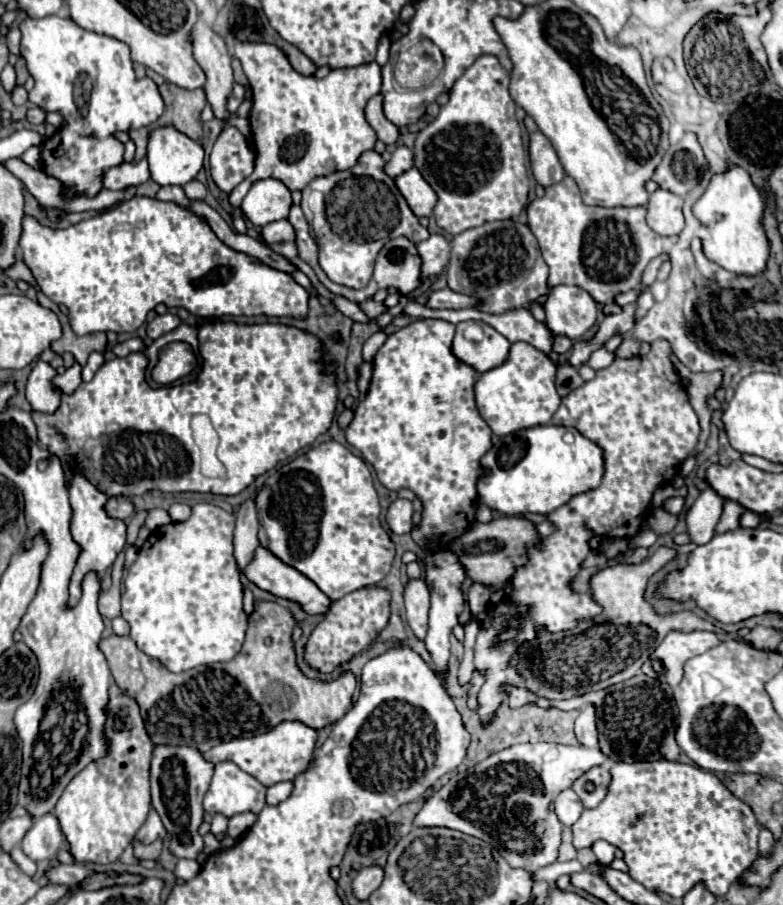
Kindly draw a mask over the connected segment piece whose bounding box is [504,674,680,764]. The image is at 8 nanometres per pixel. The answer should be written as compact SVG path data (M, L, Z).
M636 674L634 678L614 684L600 692L590 692L586 696L576 696L564 702L552 702L546 698L538 698L530 694L526 688L520 686L504 686L504 694L508 694L508 706L518 708L526 702L534 702L538 706L558 706L566 708L566 704L574 702L592 702L596 706L596 724L598 724L598 740L600 750L612 762L656 762L656 760L670 760L676 762L680 748L674 740L676 732L676 702L672 698L672 688L668 684L656 682L646 674Z

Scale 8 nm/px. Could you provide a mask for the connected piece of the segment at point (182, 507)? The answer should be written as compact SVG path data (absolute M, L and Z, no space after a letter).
M172 504L168 510L172 522L184 522L190 516L190 506L188 504Z

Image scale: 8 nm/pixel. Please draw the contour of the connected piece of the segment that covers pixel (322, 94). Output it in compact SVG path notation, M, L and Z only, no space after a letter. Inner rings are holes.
M236 40L234 56L240 60L252 88L252 110L248 120L254 136L256 166L254 172L230 192L232 206L240 206L250 186L258 180L276 178L284 182L288 190L302 190L316 176L328 176L336 170L352 168L362 152L374 148L376 132L370 128L370 124L364 118L364 106L374 94L380 92L382 86L380 66L376 62L368 62L364 66L354 66L354 68L330 70L328 76L314 78L314 76L298 74L290 66L288 58L272 44L254 44L254 42Z

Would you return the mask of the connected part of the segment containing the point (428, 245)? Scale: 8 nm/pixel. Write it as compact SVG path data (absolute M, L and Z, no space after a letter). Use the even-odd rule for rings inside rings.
M432 234L428 240L418 242L416 248L418 248L418 254L422 258L422 268L420 268L422 270L420 272L422 280L440 274L444 270L444 266L448 264L450 244L444 240L444 236Z

